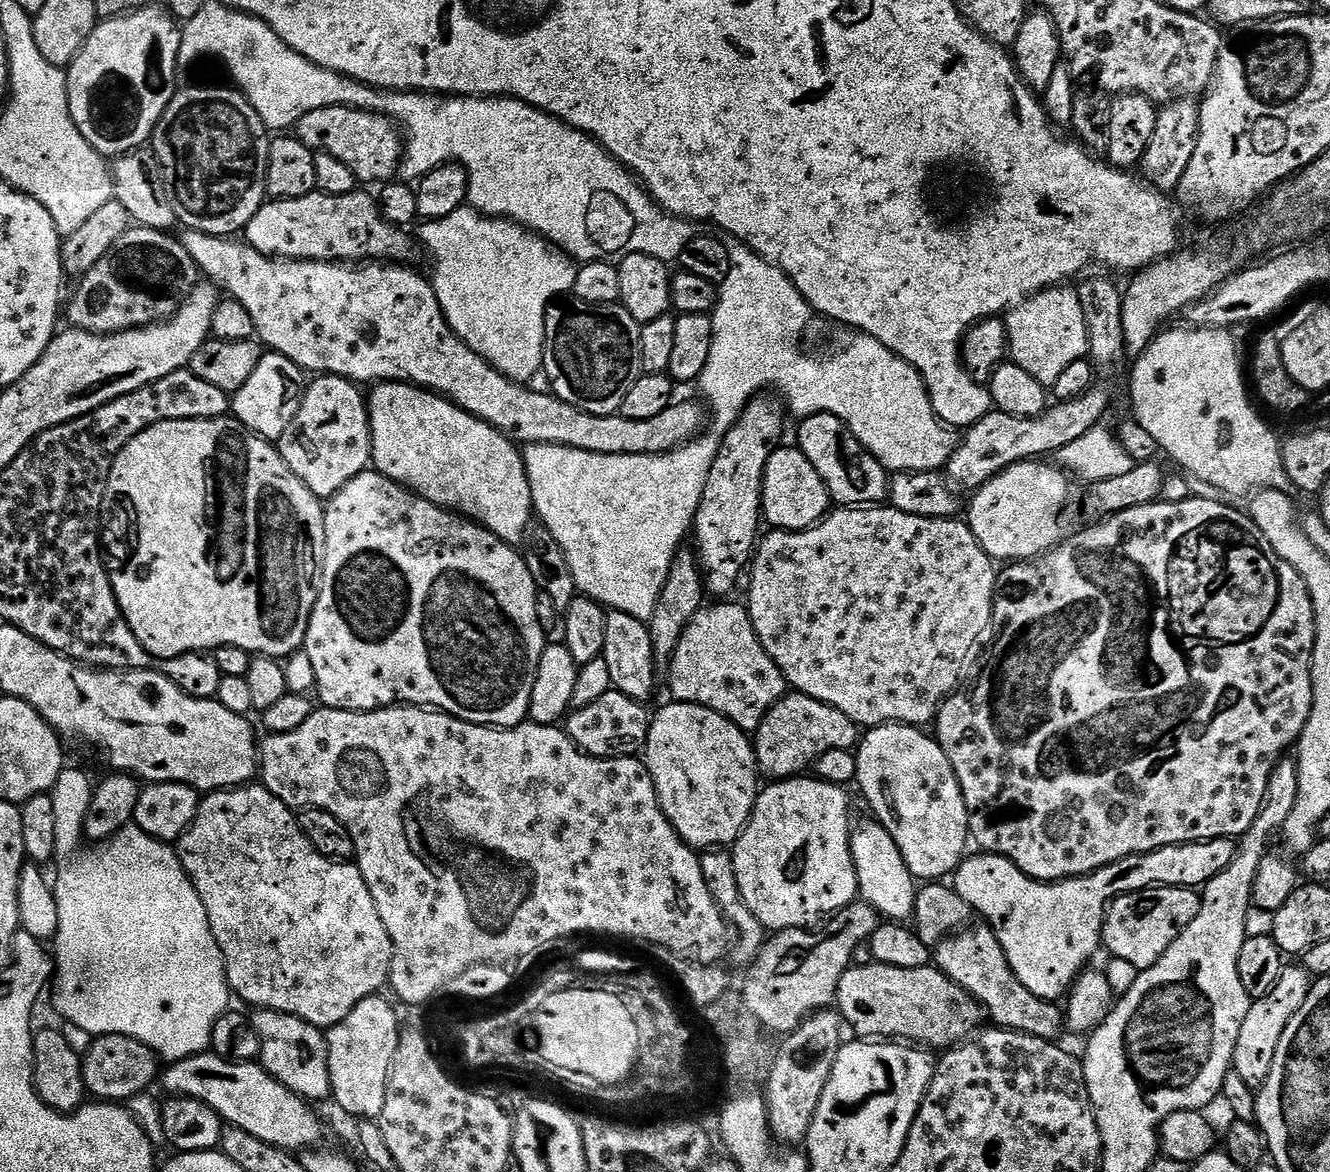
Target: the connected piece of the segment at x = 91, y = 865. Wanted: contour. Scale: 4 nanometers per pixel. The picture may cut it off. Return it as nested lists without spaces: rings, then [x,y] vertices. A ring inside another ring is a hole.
[[[72,766],[65,767],[64,771],[61,772],[58,782],[53,786],[50,793],[52,801],[54,802],[54,842],[56,843],[56,856],[59,859],[68,860],[60,868],[60,873],[57,874],[56,880],[54,876],[54,893],[57,900],[58,906],[58,928],[54,937],[54,979],[50,984],[50,992],[52,988],[52,1000],[56,1003],[56,1008],[65,1017],[63,1018],[67,1023],[73,1024],[74,1026],[82,1026],[82,1030],[86,1030],[93,1038],[97,1036],[113,1036],[114,1034],[122,1034],[126,1038],[134,1038],[138,1042],[142,1042],[148,1049],[156,1053],[157,1057],[164,1062],[175,1062],[178,1060],[185,1060],[191,1056],[199,1056],[207,1053],[212,1047],[212,1031],[214,1030],[214,1022],[224,1012],[229,1011],[230,1004],[230,989],[228,987],[228,979],[226,978],[226,970],[224,969],[224,955],[222,950],[218,946],[218,942],[214,938],[214,934],[210,930],[210,918],[206,918],[206,906],[202,906],[202,898],[198,898],[198,890],[194,890],[194,886],[190,882],[190,878],[186,874],[186,870],[182,866],[179,856],[176,854],[175,847],[171,843],[163,840],[156,840],[150,834],[146,834],[135,826],[129,826],[118,830],[118,834],[114,834],[110,839],[103,842],[97,843],[89,852],[80,852],[76,856],[76,851],[79,850],[80,844],[82,845],[82,837],[84,835],[84,819],[86,818],[86,810],[90,806],[90,798],[92,797],[92,789],[94,787],[93,781],[88,781],[88,776],[84,772],[79,772],[78,769],[72,768]]]

